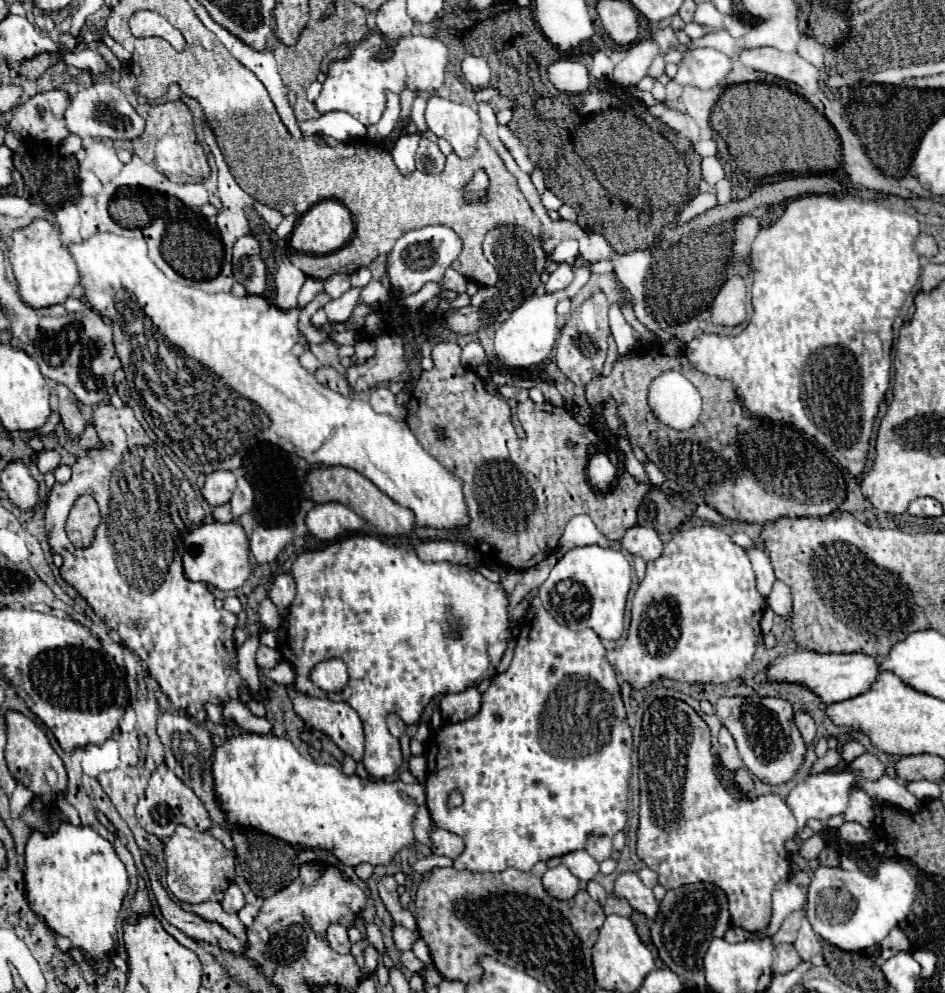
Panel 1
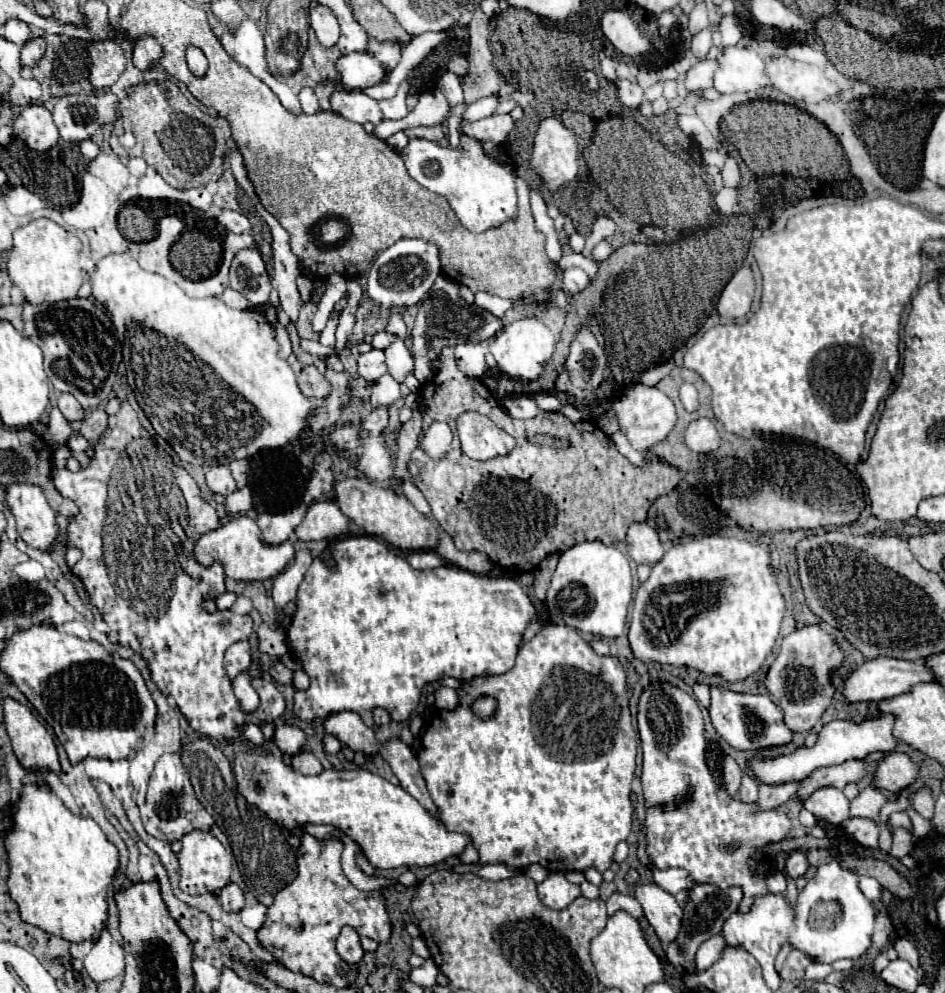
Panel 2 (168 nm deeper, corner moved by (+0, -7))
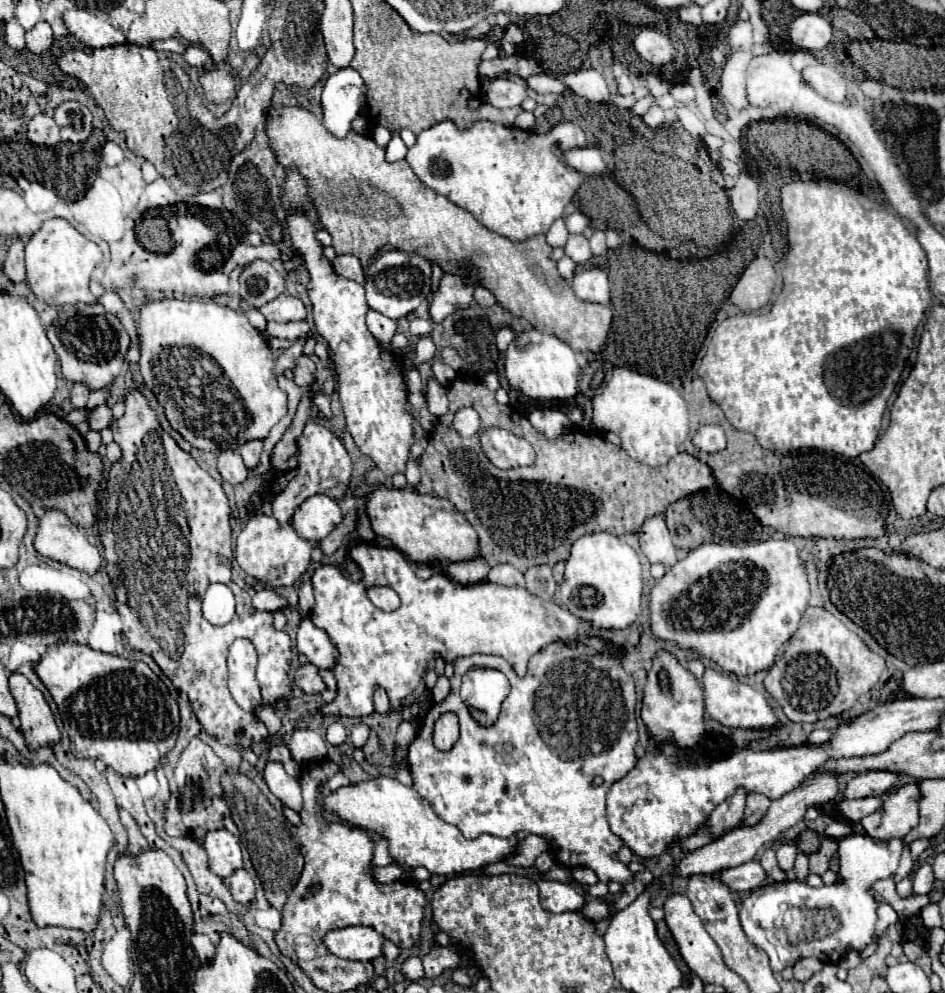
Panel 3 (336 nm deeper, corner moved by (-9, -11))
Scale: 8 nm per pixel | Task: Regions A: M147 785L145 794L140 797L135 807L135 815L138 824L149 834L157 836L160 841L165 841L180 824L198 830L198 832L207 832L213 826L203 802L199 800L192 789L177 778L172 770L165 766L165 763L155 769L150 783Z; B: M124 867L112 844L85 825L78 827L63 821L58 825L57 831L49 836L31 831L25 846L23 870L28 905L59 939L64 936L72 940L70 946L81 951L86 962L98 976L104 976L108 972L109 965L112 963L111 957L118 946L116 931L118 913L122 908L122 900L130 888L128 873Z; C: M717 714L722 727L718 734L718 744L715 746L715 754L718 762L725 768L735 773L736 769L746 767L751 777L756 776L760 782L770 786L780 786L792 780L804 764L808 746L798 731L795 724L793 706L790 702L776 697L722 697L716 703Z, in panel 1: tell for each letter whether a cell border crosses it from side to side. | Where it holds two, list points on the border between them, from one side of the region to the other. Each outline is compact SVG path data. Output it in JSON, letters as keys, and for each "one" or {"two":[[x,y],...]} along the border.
{"A":"one","B":"one","C":{"two":[[722,725],[729,731],[735,741],[735,746],[743,766]]}}

